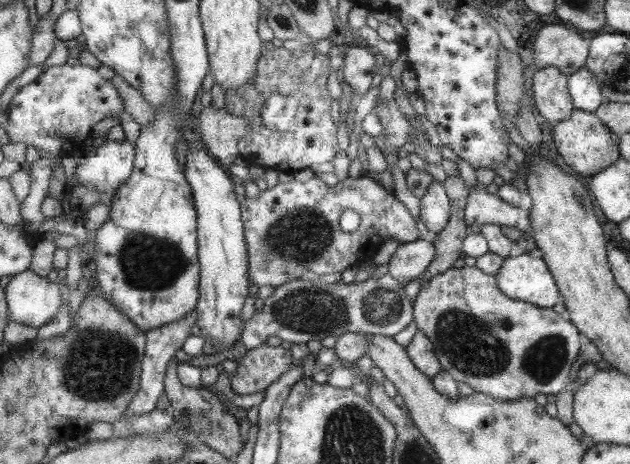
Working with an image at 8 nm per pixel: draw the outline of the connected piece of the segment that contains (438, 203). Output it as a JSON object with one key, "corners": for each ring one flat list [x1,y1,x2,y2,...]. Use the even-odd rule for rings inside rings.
{"corners":[[434,179,420,199,420,220,428,231,439,233,447,225,449,218,450,199,445,186]]}

